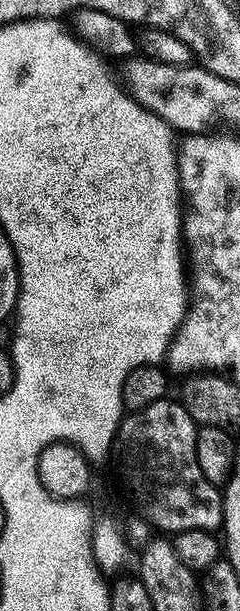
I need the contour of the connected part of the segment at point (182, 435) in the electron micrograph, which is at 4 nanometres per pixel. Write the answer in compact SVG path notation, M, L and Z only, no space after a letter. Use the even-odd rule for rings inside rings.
M166 397L147 405L147 409L126 414L117 428L117 436L125 443L125 455L133 459L137 475L149 475L149 483L153 483L149 515L153 515L152 526L158 532L165 533L169 527L216 532L222 526L222 492L203 477L199 457L195 457L198 426L180 401Z

